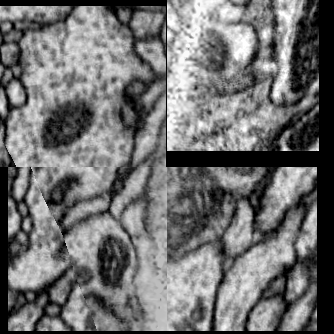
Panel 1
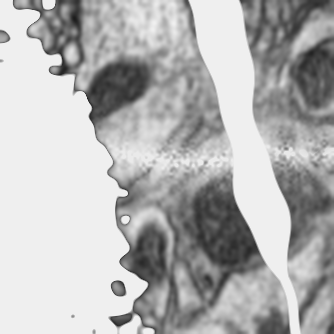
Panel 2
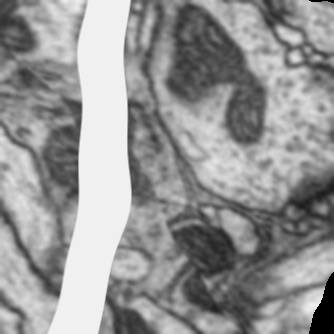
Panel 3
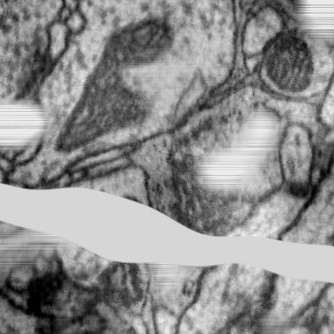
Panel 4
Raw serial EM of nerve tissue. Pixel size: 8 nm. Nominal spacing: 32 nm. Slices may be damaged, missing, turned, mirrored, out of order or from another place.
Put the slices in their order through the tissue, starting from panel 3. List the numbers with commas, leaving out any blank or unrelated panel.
3, 4, 2, 1

